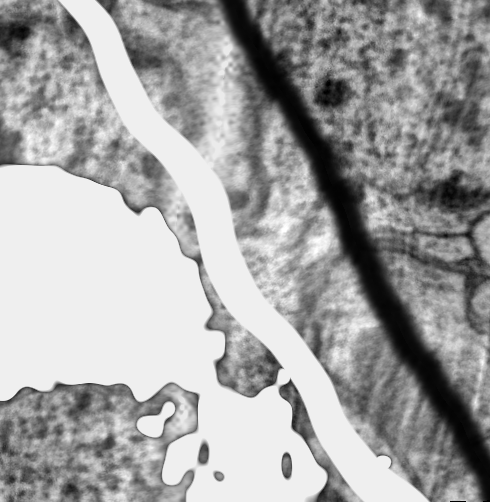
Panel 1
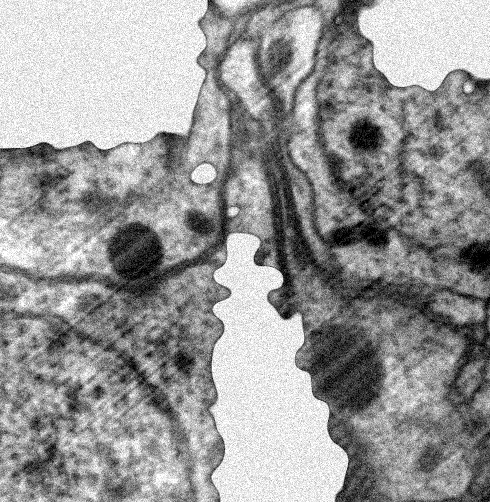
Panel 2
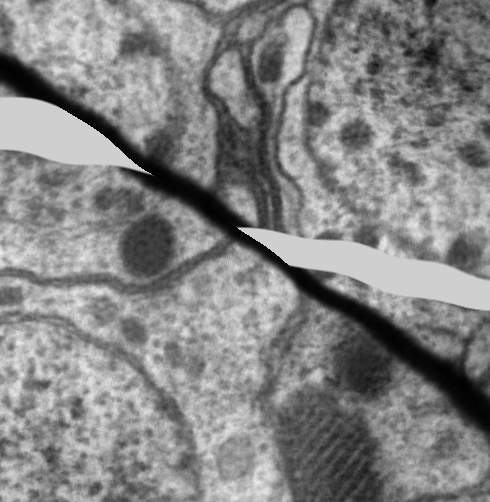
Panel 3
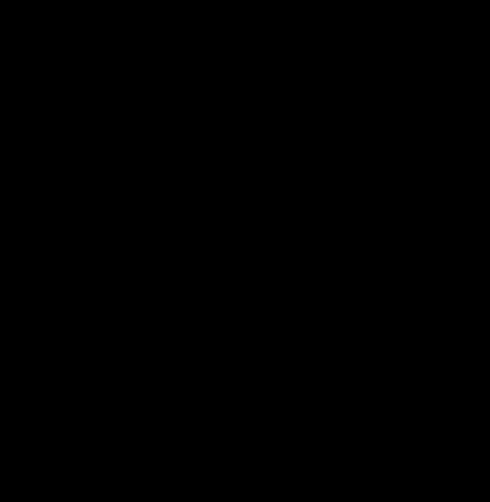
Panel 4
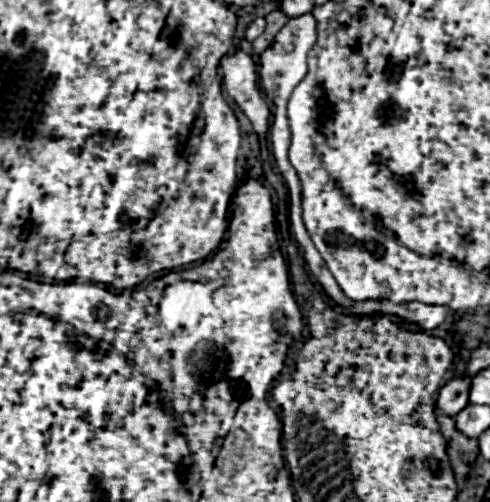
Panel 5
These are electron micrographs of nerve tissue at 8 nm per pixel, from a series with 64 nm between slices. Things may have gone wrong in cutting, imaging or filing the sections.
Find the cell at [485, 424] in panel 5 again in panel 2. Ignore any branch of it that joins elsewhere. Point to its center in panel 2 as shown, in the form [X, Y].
[487, 402]

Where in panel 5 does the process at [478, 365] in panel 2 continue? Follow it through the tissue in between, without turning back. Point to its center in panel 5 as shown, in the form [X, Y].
[456, 395]

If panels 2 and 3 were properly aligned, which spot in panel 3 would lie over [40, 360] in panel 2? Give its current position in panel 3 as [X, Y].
[44, 365]

